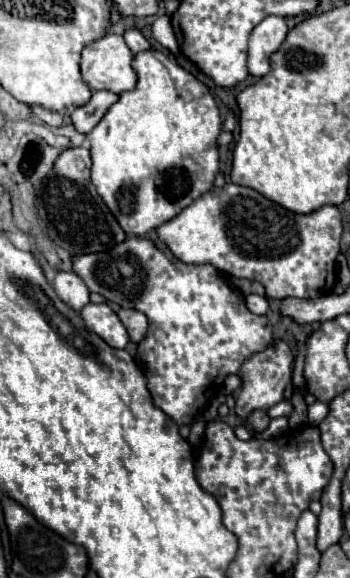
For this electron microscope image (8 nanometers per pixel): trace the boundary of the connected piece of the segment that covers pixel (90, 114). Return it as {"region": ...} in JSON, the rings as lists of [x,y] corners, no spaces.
{"region":[[[106,90],[94,92],[92,98],[84,106],[76,106],[76,110],[70,110],[70,120],[72,120],[74,128],[80,134],[88,134],[102,120],[102,116],[106,114],[106,110],[116,100],[118,100],[118,96],[112,94],[112,92],[106,92]]]}

